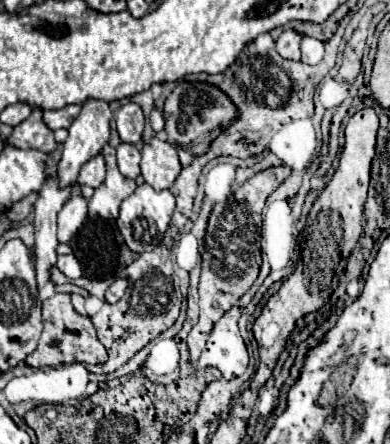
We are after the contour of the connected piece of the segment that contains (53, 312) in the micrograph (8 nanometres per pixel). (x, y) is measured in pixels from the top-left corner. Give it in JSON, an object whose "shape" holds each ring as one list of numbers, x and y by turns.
{"shape":[[55,294,53,298,43,302,43,334,39,346,33,354,27,356,27,364,31,368,45,368,57,366,63,362,89,362,99,364,107,360,107,352,99,342,95,328,87,316,79,316,71,306,69,294]]}

